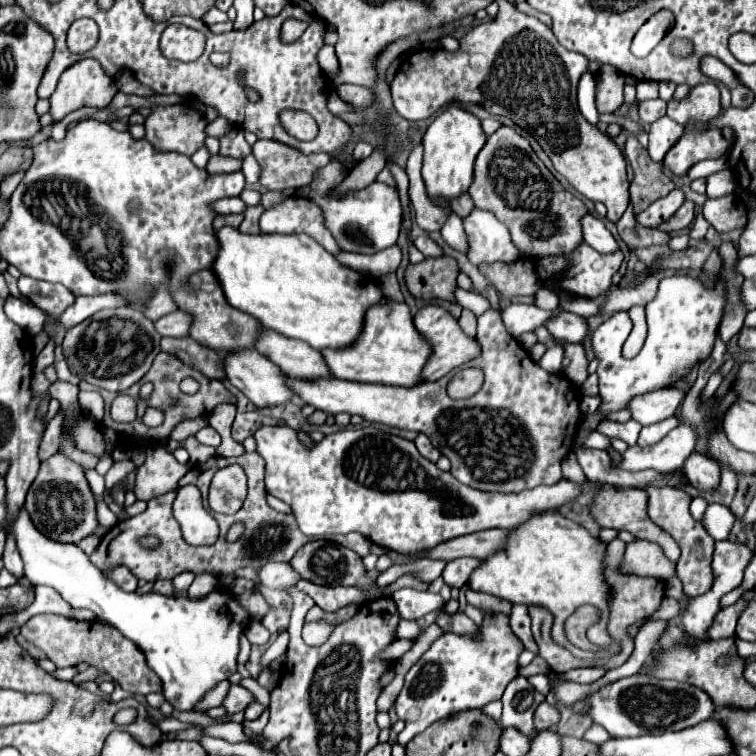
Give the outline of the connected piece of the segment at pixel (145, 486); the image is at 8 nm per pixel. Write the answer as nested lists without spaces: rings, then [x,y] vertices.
[[[150,445],[146,449],[146,463],[136,469],[133,492],[138,500],[147,502],[152,497],[176,489],[188,469],[190,467],[178,463],[164,445]]]

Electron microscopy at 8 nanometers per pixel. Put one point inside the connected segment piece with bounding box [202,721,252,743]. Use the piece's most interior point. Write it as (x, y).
(230, 732)

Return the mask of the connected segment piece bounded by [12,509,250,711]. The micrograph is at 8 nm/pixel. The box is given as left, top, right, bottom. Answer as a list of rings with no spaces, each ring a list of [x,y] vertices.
[[[22,509],[18,519],[14,521],[14,537],[18,551],[24,561],[24,579],[32,585],[50,585],[54,587],[68,605],[74,609],[90,609],[96,619],[102,619],[116,627],[120,633],[124,633],[126,639],[134,641],[136,647],[144,653],[148,667],[160,677],[162,681],[162,693],[168,699],[168,703],[174,709],[190,711],[196,701],[218,681],[228,679],[232,673],[236,673],[236,657],[240,651],[240,635],[250,623],[250,613],[246,607],[238,603],[238,595],[230,589],[216,589],[210,595],[204,595],[200,599],[192,597],[166,597],[160,593],[128,593],[120,589],[114,581],[110,581],[96,565],[88,561],[88,555],[80,551],[76,545],[60,543],[54,539],[48,539],[44,533],[40,533],[34,523],[30,521],[28,513]]]

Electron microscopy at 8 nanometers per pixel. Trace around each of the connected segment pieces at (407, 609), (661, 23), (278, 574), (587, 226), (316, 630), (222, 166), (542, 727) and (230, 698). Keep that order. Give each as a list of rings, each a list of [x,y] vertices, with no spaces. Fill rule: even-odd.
[[[400,589],[392,595],[402,619],[414,619],[414,621],[430,611],[443,608],[445,600],[439,594],[432,593],[432,597],[434,599],[430,599],[430,593],[418,593],[416,589]],[[406,591],[414,591],[414,593],[406,593]]]
[[[658,11],[656,15],[652,15],[638,29],[632,41],[632,53],[636,53],[636,57],[646,57],[660,43],[660,39],[672,29],[672,25],[674,25],[674,17],[670,11]]]
[[[268,561],[258,569],[258,579],[262,585],[272,589],[284,589],[288,585],[296,585],[300,575],[292,569],[290,563],[280,561]]]
[[[584,215],[580,219],[582,223],[582,235],[584,235],[584,241],[588,245],[592,245],[598,253],[614,253],[618,249],[618,243],[616,239],[612,237],[612,233],[606,229],[604,221],[594,217],[594,215]]]
[[[325,620],[310,622],[303,626],[302,638],[307,645],[320,646],[326,642],[336,627]]]
[[[214,155],[214,157],[210,157],[206,171],[208,173],[232,173],[232,171],[240,171],[240,167],[242,167],[242,161],[240,159]]]
[[[542,703],[538,709],[536,709],[536,715],[534,715],[534,723],[536,723],[536,729],[538,731],[546,731],[550,729],[552,725],[556,725],[560,721],[560,711],[558,707],[550,705],[550,703]]]
[[[230,685],[228,695],[222,701],[222,707],[226,709],[228,715],[234,715],[234,713],[246,709],[248,707],[248,701],[254,701],[254,695],[248,689],[244,689],[240,685]]]

